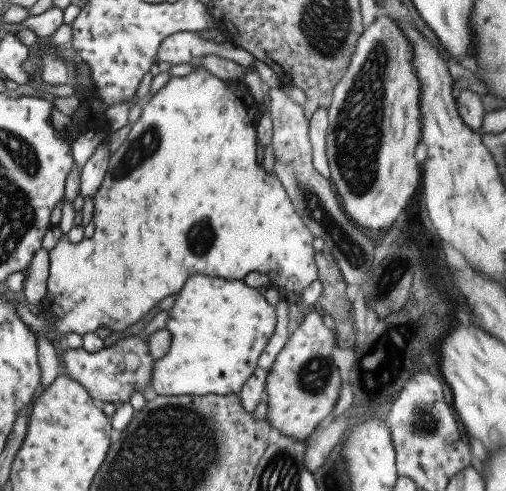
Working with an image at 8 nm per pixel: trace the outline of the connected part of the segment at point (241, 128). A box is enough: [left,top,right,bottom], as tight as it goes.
[33,59,318,336]

